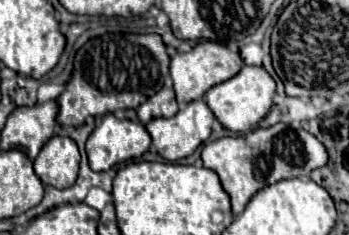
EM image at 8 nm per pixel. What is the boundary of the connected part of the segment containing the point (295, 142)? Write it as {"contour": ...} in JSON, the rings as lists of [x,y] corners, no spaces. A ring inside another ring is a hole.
{"contour":[[[274,124],[272,128],[258,128],[244,136],[236,138],[220,138],[208,142],[202,148],[202,164],[208,170],[214,170],[230,196],[232,212],[238,216],[248,200],[266,184],[274,184],[284,178],[306,178],[314,168],[320,168],[328,162],[328,152],[310,132],[292,130],[286,124]],[[300,148],[300,158],[298,158]]]}

